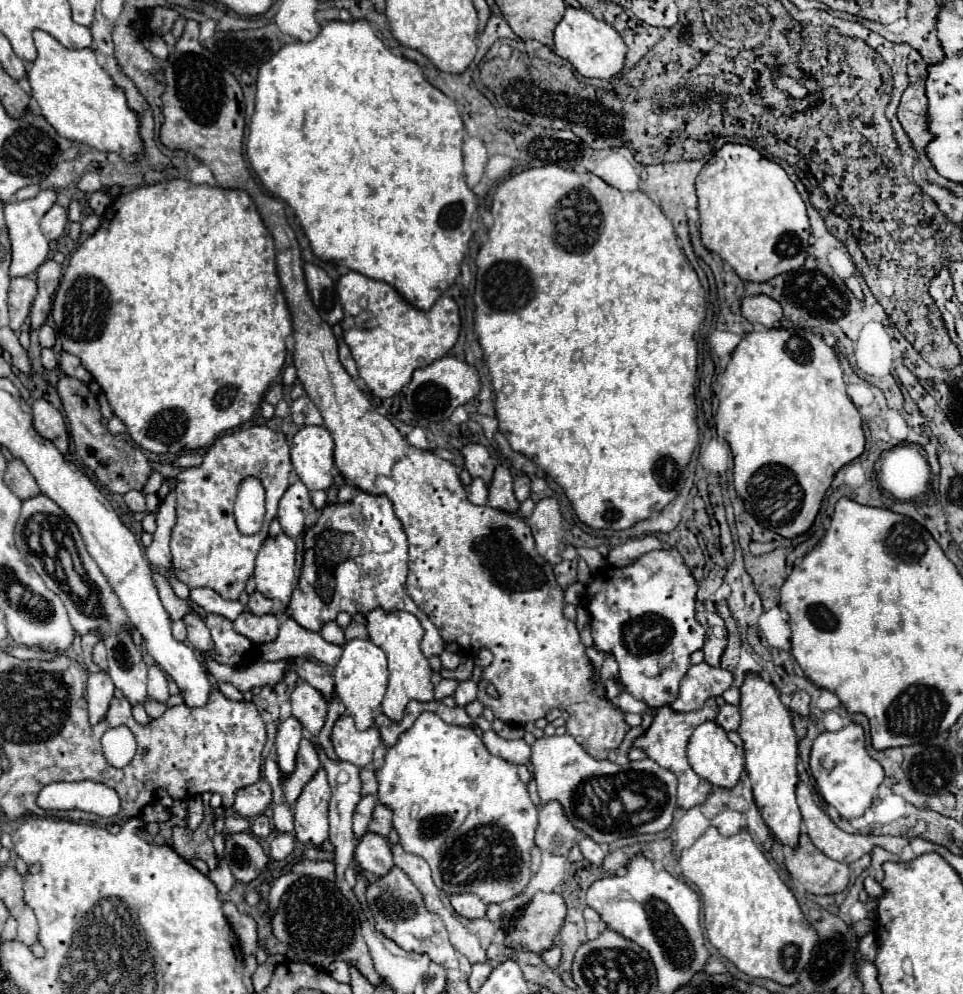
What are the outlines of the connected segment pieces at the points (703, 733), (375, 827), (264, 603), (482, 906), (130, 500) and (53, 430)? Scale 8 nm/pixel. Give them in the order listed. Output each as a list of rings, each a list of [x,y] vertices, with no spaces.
[[[707,720],[701,726],[695,728],[689,746],[687,746],[687,756],[689,756],[689,764],[691,768],[705,780],[709,780],[715,786],[723,786],[723,788],[733,788],[739,782],[739,776],[743,772],[743,754],[735,748],[733,742],[729,742],[727,732],[715,722],[715,720]]]
[[[377,804],[373,810],[373,820],[369,824],[369,832],[387,836],[391,832],[391,810],[383,804]]]
[[[253,592],[253,594],[249,596],[247,610],[249,610],[251,614],[257,614],[257,616],[261,616],[261,614],[269,614],[269,612],[271,612],[271,608],[273,608],[273,600],[265,598],[263,594]]]
[[[453,894],[451,904],[455,912],[465,918],[483,918],[487,910],[487,904],[479,900],[475,894]]]
[[[131,490],[125,494],[125,504],[129,506],[129,510],[133,512],[145,512],[145,494],[143,492],[137,492],[137,490]]]
[[[35,400],[33,402],[33,426],[41,436],[51,440],[59,452],[67,452],[69,448],[69,434],[67,426],[63,422],[61,412],[51,406],[47,400]]]

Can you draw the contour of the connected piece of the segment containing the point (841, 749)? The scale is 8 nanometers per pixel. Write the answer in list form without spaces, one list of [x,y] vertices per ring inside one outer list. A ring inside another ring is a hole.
[[[847,724],[837,732],[823,732],[815,738],[811,748],[811,772],[817,782],[819,794],[827,804],[833,804],[837,812],[847,818],[859,818],[871,806],[885,772],[877,760],[873,760],[865,750],[865,734],[859,724]]]

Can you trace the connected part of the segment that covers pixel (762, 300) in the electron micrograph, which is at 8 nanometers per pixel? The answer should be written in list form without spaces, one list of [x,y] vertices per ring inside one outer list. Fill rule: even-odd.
[[[759,294],[759,296],[747,296],[741,302],[741,312],[749,322],[759,322],[765,328],[773,328],[779,324],[779,320],[783,318],[783,310],[781,304],[775,302],[773,298]]]

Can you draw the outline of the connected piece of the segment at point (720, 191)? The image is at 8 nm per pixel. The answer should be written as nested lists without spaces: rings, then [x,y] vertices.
[[[725,144],[721,150],[717,150],[709,160],[707,164],[703,166],[703,170],[699,172],[697,176],[697,196],[699,196],[699,216],[701,216],[701,240],[705,244],[707,250],[719,254],[727,264],[731,264],[731,268],[739,274],[741,280],[749,280],[749,282],[767,282],[779,274],[785,274],[785,272],[791,272],[791,270],[799,270],[805,260],[807,260],[807,246],[809,246],[809,218],[807,218],[807,208],[805,208],[805,202],[801,200],[795,184],[789,180],[787,172],[777,164],[777,162],[771,162],[767,158],[763,158],[755,148],[751,146],[743,146],[743,144]]]

